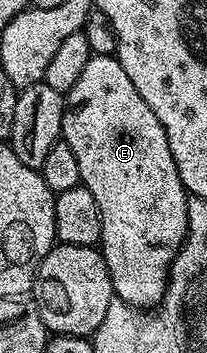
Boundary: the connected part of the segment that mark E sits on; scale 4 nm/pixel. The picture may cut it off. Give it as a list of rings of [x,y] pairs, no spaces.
[[[93,55],[78,82],[66,93],[60,131],[70,150],[74,150],[74,158],[78,158],[81,185],[90,190],[94,202],[98,202],[102,218],[98,250],[104,255],[115,299],[133,308],[151,309],[151,304],[165,299],[168,274],[188,234],[190,193],[184,189],[182,178],[178,178],[178,166],[174,166],[162,122],[158,122],[154,110],[142,102],[142,94],[134,90],[134,82],[130,82],[115,55]]]

